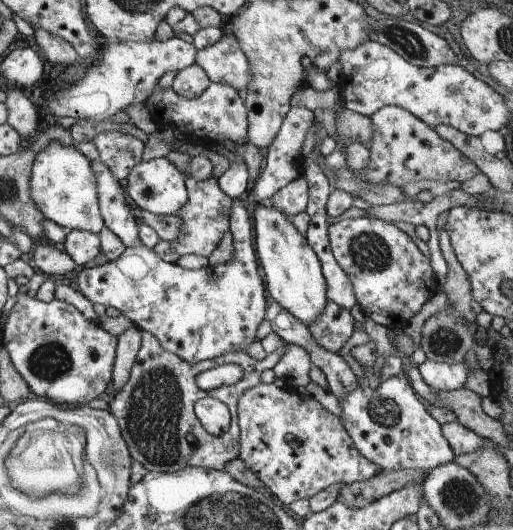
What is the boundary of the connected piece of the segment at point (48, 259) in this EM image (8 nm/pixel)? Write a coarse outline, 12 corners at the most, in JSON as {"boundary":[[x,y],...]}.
{"boundary":[[59,245],[33,249],[32,265],[46,275],[66,275],[75,260]]}

